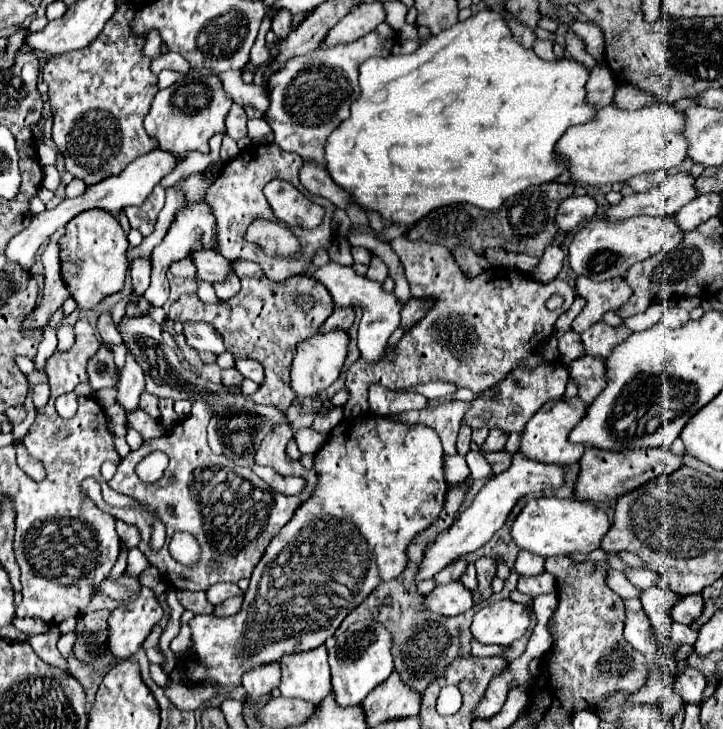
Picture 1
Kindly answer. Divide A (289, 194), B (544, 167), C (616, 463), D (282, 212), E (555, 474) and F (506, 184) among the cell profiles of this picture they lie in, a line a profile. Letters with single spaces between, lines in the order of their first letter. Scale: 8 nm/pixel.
A D
B F
C
E

